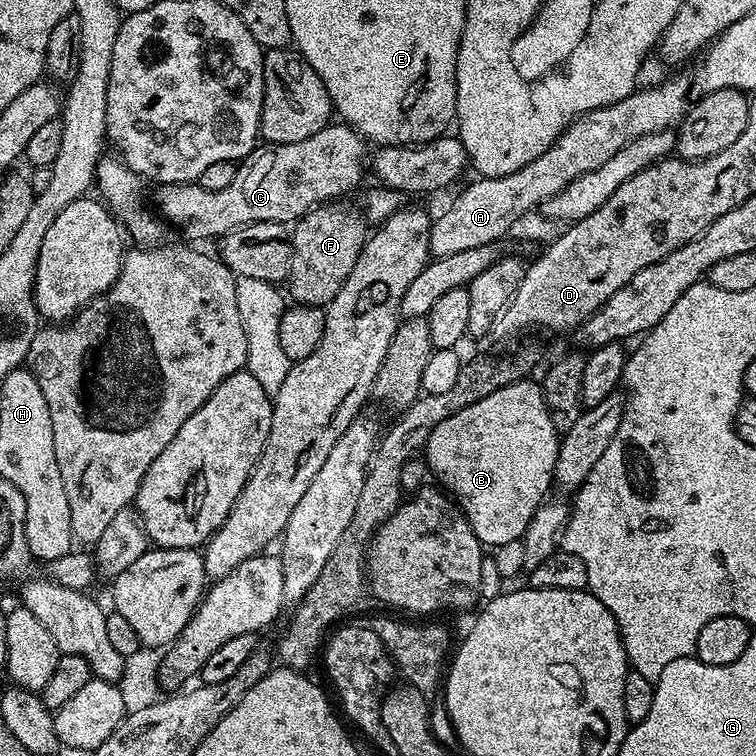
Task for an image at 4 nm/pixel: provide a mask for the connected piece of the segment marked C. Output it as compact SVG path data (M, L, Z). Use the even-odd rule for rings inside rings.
M329 122L318 134L302 138L302 142L261 147L251 159L237 167L234 182L222 190L206 190L198 182L159 185L155 189L155 211L160 211L159 215L172 224L192 224L192 236L196 240L219 238L254 222L278 222L288 226L316 205L335 201L343 197L340 196L343 192L359 186L364 172L366 176L364 147L364 137L353 128L343 122Z

